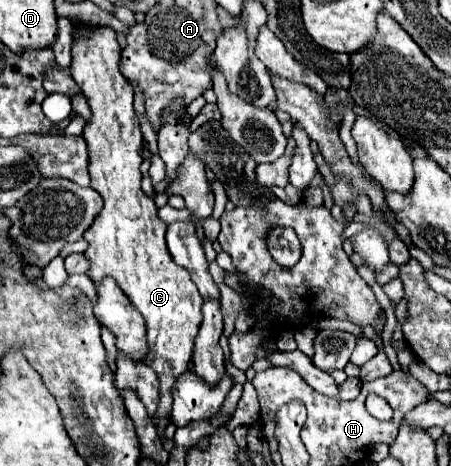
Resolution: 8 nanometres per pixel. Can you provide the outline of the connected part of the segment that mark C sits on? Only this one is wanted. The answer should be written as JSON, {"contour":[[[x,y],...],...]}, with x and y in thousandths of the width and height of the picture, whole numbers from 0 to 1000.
{"contour":[[[162,43],[162,99],[157,99],[157,163],[180,189],[184,206],[193,210],[193,223],[202,232],[202,258],[193,258],[184,275],[184,296],[193,300],[197,313],[197,373],[202,373],[202,403],[215,408],[228,425],[228,446],[220,464],[211,464],[211,476],[197,485],[197,494],[184,502],[193,515],[193,536],[188,554],[202,562],[197,592],[202,601],[224,601],[228,592],[246,592],[259,601],[264,618],[282,631],[282,639],[295,648],[295,657],[317,674],[326,691],[326,738],[330,738],[330,760],[322,768],[322,781],[335,785],[357,820],[357,858],[353,858],[353,880],[344,893],[344,910],[353,927],[366,923],[375,910],[375,880],[379,880],[379,837],[388,815],[415,794],[424,755],[428,755],[428,730],[441,712],[446,695],[446,652],[450,639],[428,609],[419,584],[401,571],[392,571],[370,536],[366,524],[366,494],[370,481],[348,464],[348,442],[335,421],[322,421],[313,408],[313,369],[308,356],[317,348],[317,296],[308,279],[308,262],[295,236],[295,185],[286,172],[268,159],[264,150],[264,124],[268,124],[268,103],[259,94],[259,73],[246,56],[206,56],[206,52],[184,52]]]}

